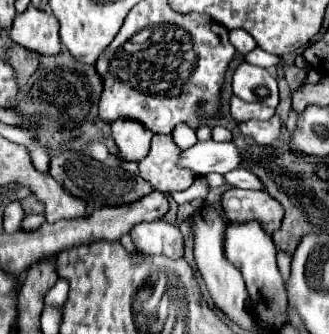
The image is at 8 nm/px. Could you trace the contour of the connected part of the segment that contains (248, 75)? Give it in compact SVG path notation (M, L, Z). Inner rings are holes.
M241 64L233 74L233 94L247 102L259 102L271 108L279 104L277 78L273 78L265 68L253 64Z

